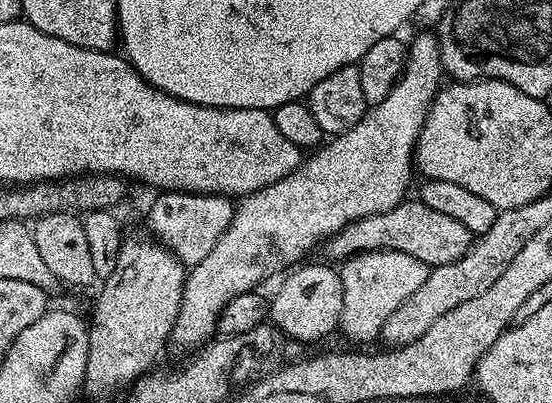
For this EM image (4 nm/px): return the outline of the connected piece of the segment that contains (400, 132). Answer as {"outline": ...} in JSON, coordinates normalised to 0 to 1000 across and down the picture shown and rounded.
{"outline":[[[783,77],[761,79],[768,82],[757,84],[746,104],[737,104],[732,174],[725,179],[723,201],[687,256],[661,278],[659,293],[639,320],[607,333],[563,382],[567,390],[560,400],[558,392],[545,397],[540,417],[518,434],[518,444],[504,444],[504,454],[489,454],[464,479],[451,479],[426,511],[420,551],[402,593],[388,603],[380,633],[373,633],[366,653],[339,670],[330,722],[330,762],[322,772],[322,792],[315,801],[308,839],[313,859],[328,856],[330,864],[341,866],[339,871],[355,871],[375,856],[393,834],[391,804],[417,742],[469,720],[471,705],[484,687],[527,670],[556,640],[551,635],[571,608],[572,615],[585,610],[594,591],[620,573],[634,553],[663,543],[670,533],[692,533],[721,514],[726,499],[741,486],[739,457],[746,449],[746,429],[750,432],[754,350],[761,342],[768,298],[775,293],[775,273],[801,218],[797,191],[806,189],[792,84]]]}

